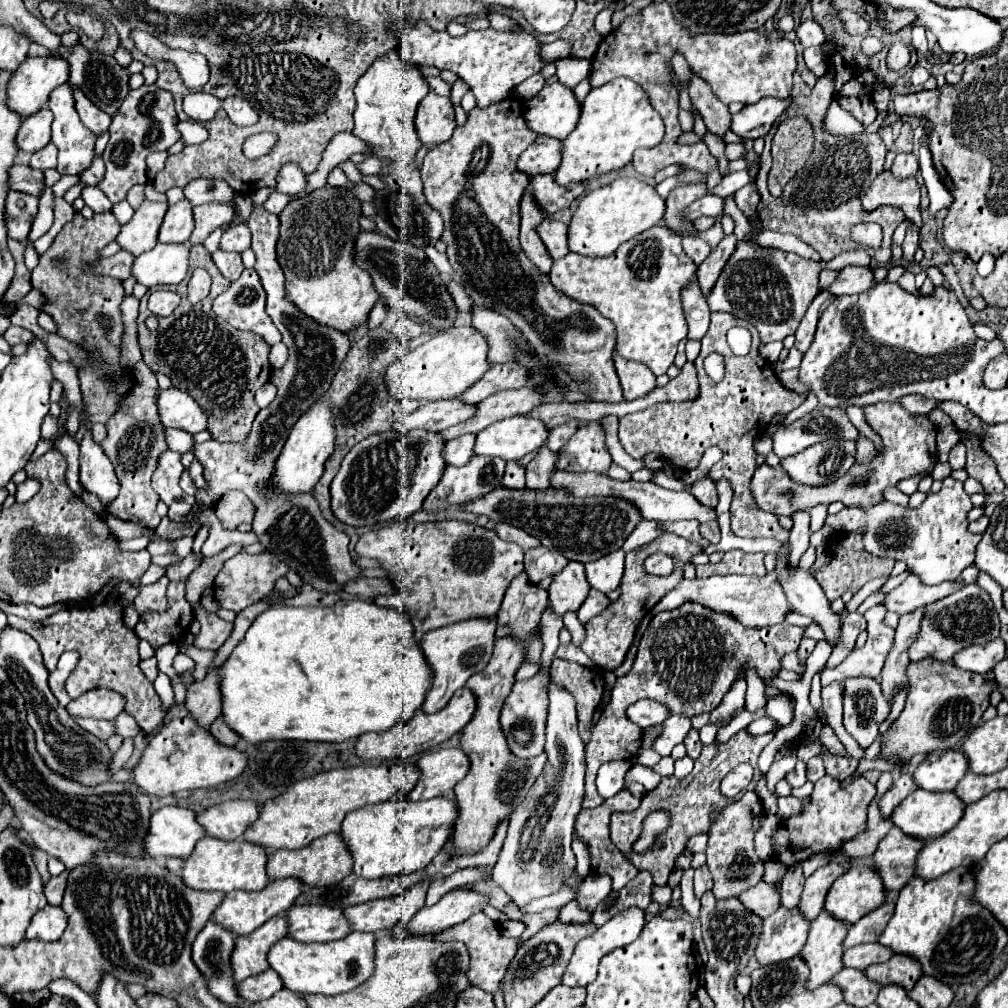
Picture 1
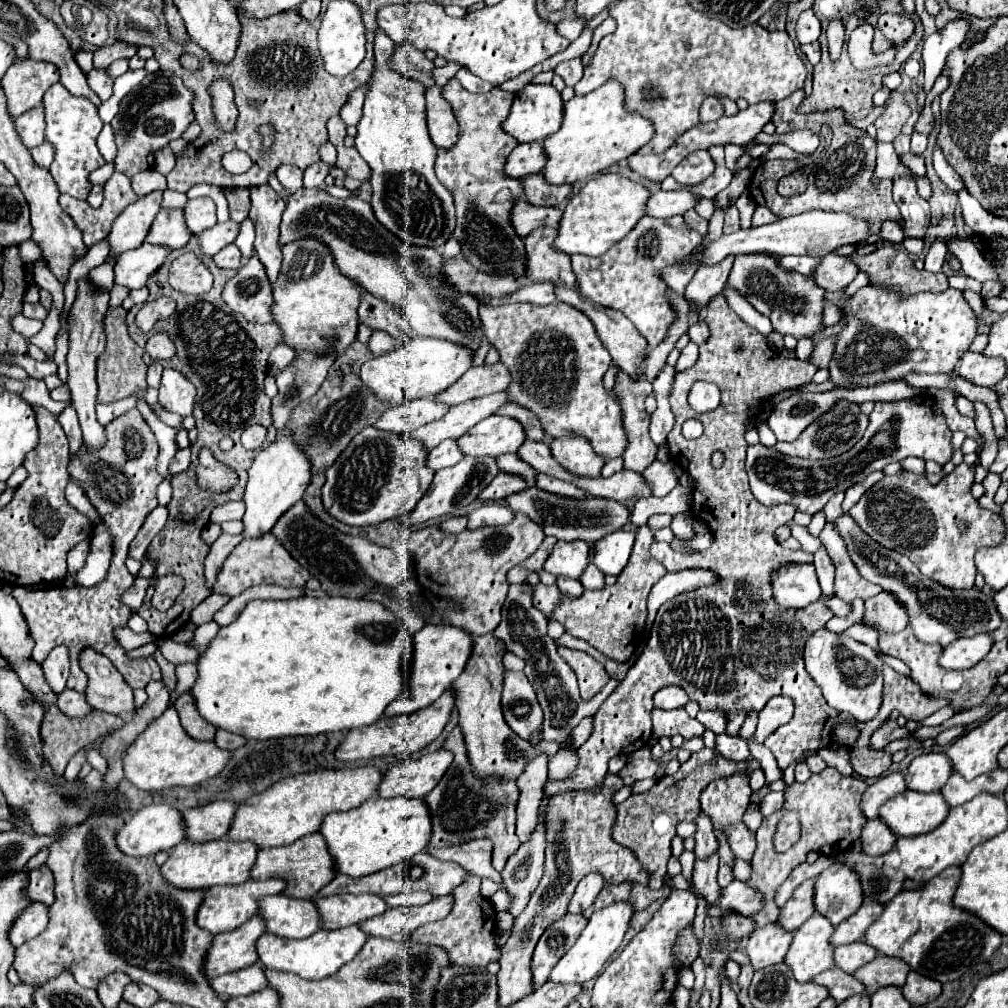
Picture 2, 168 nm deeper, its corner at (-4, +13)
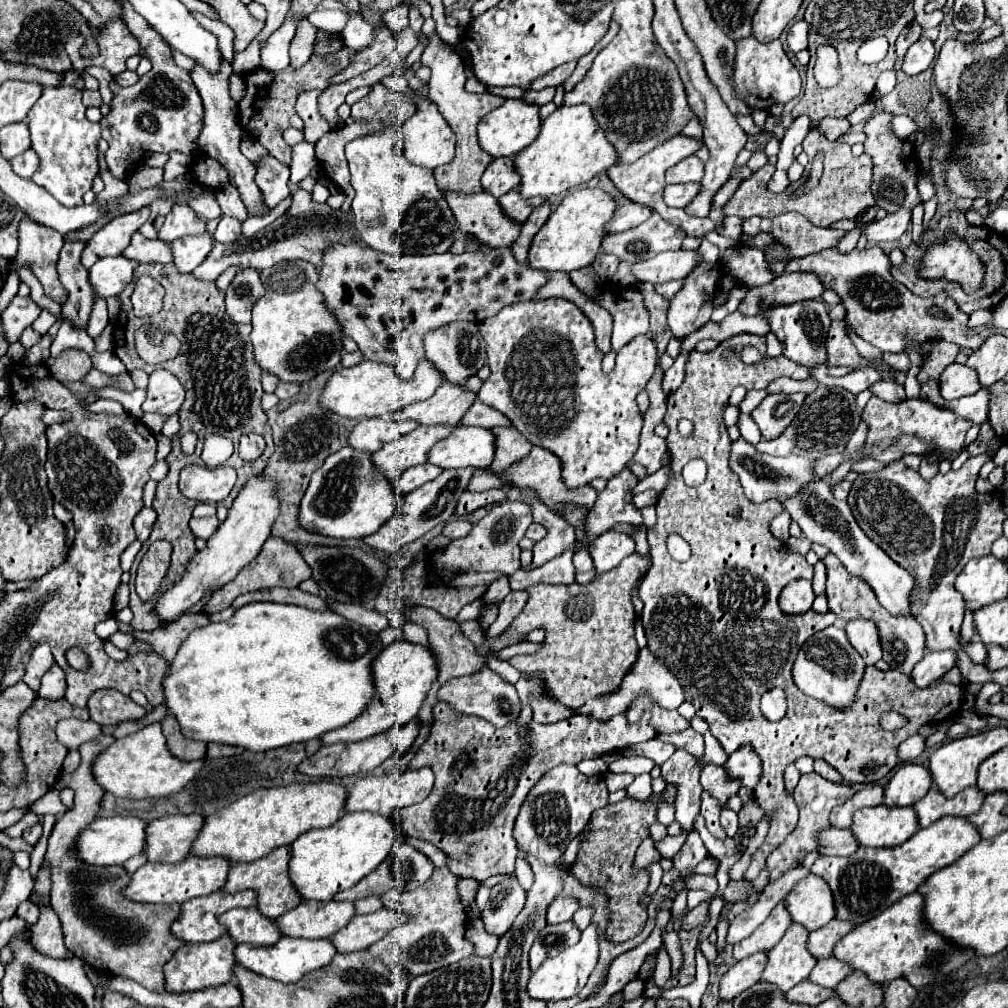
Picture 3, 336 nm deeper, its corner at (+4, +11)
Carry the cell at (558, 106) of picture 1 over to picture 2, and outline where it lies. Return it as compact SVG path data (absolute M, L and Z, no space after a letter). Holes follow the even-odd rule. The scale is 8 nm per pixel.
M528 83L514 99L512 111L504 123L504 129L510 135L516 135L516 139L520 143L530 143L530 141L544 141L548 135L556 133L562 127L562 119L564 119L564 101L560 91L548 83L548 85L536 85L536 83Z

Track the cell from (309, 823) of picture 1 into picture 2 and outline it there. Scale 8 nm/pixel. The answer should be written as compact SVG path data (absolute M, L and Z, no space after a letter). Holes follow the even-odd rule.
M374 765L320 769L286 777L268 787L264 793L258 793L252 799L240 803L228 837L232 841L254 841L260 849L290 845L308 833L316 833L328 813L354 809L376 795L382 777L382 771Z

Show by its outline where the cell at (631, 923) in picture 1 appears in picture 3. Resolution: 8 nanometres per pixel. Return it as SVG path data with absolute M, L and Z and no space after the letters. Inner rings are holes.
M588 925L588 929L582 931L582 937L576 945L564 949L556 957L548 957L532 975L528 981L528 997L538 1001L562 1001L578 995L582 987L586 985L590 973L594 971L598 961L598 933L596 925Z

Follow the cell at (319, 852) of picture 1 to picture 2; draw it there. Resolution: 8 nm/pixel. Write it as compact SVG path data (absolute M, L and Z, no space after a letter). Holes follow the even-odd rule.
M310 833L294 841L292 845L260 849L258 859L252 867L252 879L280 877L288 883L284 893L290 897L298 897L298 899L312 899L324 885L328 885L334 879L334 875L336 875L336 867L334 867L332 855L328 851L328 845L322 833Z

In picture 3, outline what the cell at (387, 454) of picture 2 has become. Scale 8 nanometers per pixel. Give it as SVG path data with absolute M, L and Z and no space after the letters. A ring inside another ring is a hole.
M344 447L324 461L324 465L312 475L300 503L298 525L302 529L324 537L362 539L392 517L396 503L390 481L380 481L380 477L376 477L376 469L372 469L368 455L370 453L352 453L352 449Z

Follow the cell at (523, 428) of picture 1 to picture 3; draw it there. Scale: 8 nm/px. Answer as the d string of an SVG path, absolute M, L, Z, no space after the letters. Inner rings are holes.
M456 427L446 439L438 441L430 451L426 463L442 469L462 467L488 467L494 459L494 437L486 429L464 429Z

